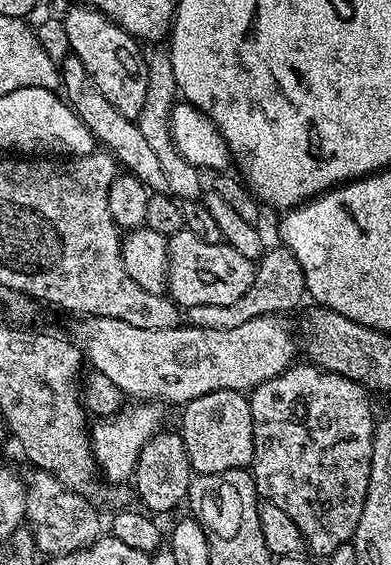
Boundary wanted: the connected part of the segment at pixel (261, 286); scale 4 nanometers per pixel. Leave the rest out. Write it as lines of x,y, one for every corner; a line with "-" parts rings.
286,246
278,247
268,247
259,257
253,282
249,290
245,290
241,298
237,298
237,302
229,302
229,306
193,306
186,309
186,323
193,328
233,330
233,326
241,326
241,322
249,322
249,318
287,314
290,308
297,307
305,300
303,271
297,258

